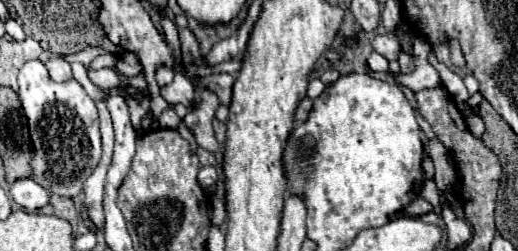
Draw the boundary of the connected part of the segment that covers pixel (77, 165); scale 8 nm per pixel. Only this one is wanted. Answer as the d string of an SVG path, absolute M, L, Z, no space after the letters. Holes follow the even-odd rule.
M28 61L18 75L18 95L28 117L30 137L34 143L32 179L46 187L52 195L74 197L82 191L84 179L94 171L100 161L100 129L98 111L94 101L86 95L84 87L76 81L54 83L48 69L40 61ZM58 183L58 185L52 185Z

